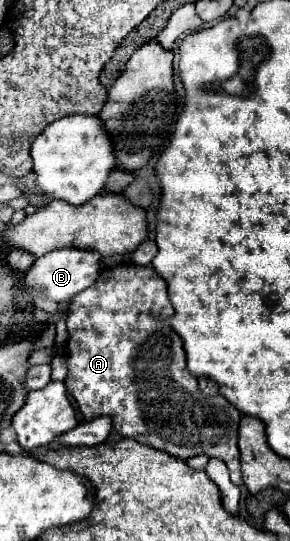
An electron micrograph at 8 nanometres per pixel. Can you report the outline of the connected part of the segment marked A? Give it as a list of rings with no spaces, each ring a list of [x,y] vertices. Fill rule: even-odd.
[[[122,264],[102,270],[98,280],[90,288],[72,298],[66,314],[66,326],[68,326],[68,342],[66,342],[68,376],[64,380],[66,390],[76,400],[78,410],[82,412],[84,418],[108,416],[114,422],[118,420],[118,434],[122,438],[134,438],[140,444],[164,450],[182,460],[198,454],[220,458],[230,470],[230,480],[240,486],[242,484],[240,454],[236,446],[240,412],[232,404],[228,404],[228,400],[224,400],[222,396],[206,398],[198,392],[198,382],[196,378],[190,376],[186,368],[186,354],[182,348],[182,340],[172,330],[172,326],[162,320],[172,312],[174,310],[166,294],[166,284],[154,272],[152,266]],[[146,344],[152,346],[152,352],[140,352],[148,348]]]

